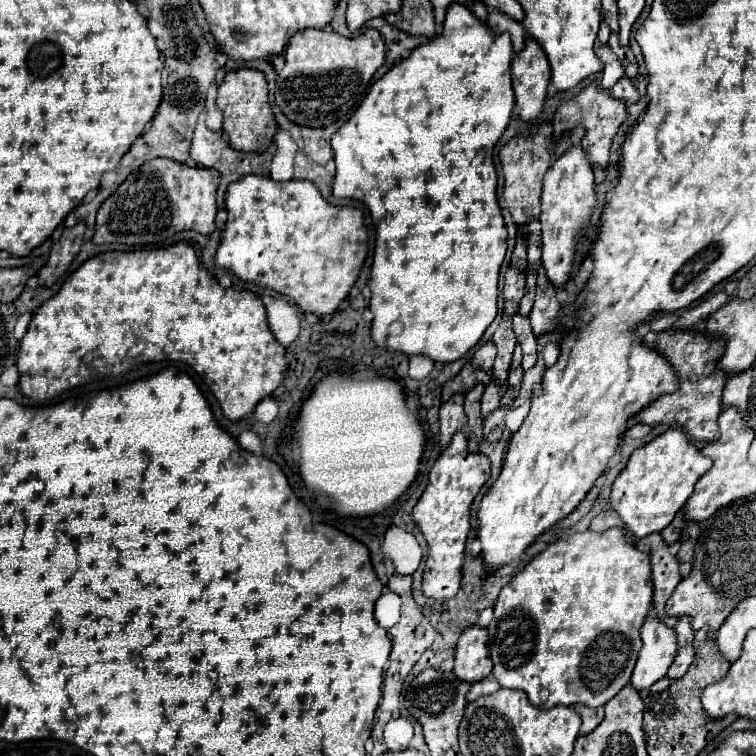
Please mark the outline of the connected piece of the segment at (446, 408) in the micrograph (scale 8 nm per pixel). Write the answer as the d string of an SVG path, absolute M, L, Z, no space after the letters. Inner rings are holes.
M455 393L447 403L441 405L439 409L439 425L441 425L441 447L445 449L453 437L453 433L457 433L459 429L463 429L463 425L467 423L465 411L463 411L463 401L465 395L463 393Z

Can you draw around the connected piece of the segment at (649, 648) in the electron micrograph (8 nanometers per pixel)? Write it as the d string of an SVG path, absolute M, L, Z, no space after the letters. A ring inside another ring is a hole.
M651 613L643 623L641 639L643 647L633 669L631 685L635 685L635 689L649 689L655 681L667 675L667 669L671 667L679 645L675 629L667 627L655 613Z

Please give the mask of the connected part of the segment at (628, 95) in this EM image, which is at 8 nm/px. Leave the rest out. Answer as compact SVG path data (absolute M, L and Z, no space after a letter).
M623 75L623 77L615 83L615 87L613 87L611 93L613 93L613 97L619 97L621 101L627 101L627 103L635 103L635 101L639 99L637 89L635 89L633 81L631 81L627 75Z

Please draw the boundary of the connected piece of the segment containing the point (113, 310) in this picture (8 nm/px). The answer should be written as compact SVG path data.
M175 243L163 249L153 249L153 251L111 251L111 253L101 253L91 257L89 261L85 261L75 273L71 273L67 277L67 281L63 283L63 287L59 289L59 293L55 297L51 297L49 301L45 301L39 311L33 315L33 321L25 333L25 337L19 343L19 361L17 361L17 369L21 373L21 381L19 387L23 391L25 397L35 399L35 401L43 401L43 399L51 399L61 395L67 389L79 387L79 385L87 385L91 381L97 381L99 377L117 377L121 373L127 373L133 369L133 365L137 363L147 363L147 361L183 361L187 365L191 365L205 381L205 385L211 389L211 393L217 397L223 413L227 419L231 421L239 421L245 415L255 411L255 405L259 401L263 401L265 397L271 397L273 391L283 383L283 373L287 371L287 361L285 361L285 347L275 339L275 335L271 333L269 325L267 325L267 313L265 313L265 305L263 301L251 293L251 291L235 291L235 289L223 289L217 279L213 275L209 275L203 267L203 279L201 279L201 267L199 267L199 257L193 245L189 243Z

